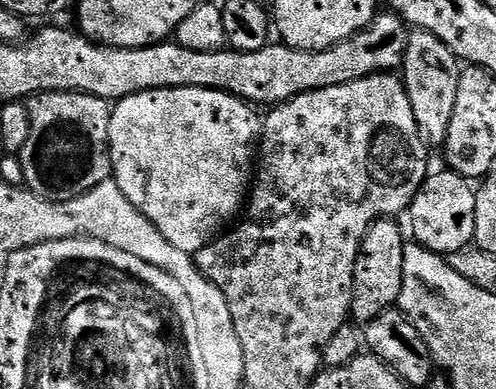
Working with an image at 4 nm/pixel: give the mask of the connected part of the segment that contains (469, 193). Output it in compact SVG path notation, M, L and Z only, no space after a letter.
M444 171L433 172L422 183L406 210L412 220L415 244L441 255L451 255L459 249L469 248L475 242L475 201L477 190L473 182L462 175Z

